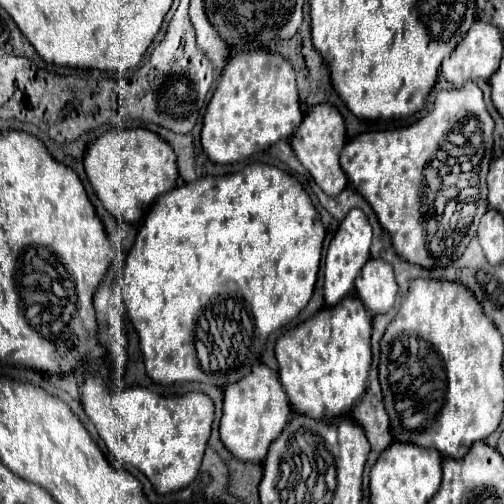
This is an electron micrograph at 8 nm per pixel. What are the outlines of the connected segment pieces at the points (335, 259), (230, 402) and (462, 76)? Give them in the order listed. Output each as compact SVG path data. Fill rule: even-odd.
M352 208L346 218L340 222L326 254L326 264L324 264L324 298L328 306L338 304L348 292L354 288L354 278L360 272L360 268L366 264L370 258L370 242L372 242L372 228L364 216L362 210Z
M256 364L252 372L224 390L224 408L220 420L222 444L242 462L262 462L268 446L280 436L290 418L288 396L280 378L266 364Z
M476 20L472 24L470 32L466 32L464 40L454 48L454 52L442 60L442 74L454 88L460 88L468 80L472 80L472 82L488 80L498 70L500 58L502 58L502 34L500 34L500 30L488 22Z

